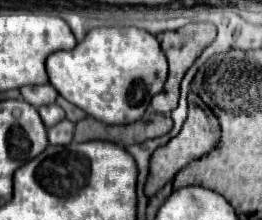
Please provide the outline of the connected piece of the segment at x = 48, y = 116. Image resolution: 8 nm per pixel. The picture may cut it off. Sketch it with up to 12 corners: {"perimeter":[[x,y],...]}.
{"perimeter":[[56,103],[38,107],[46,127],[64,119],[62,107]]}

